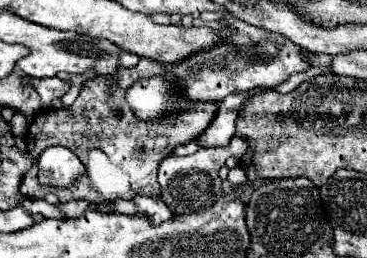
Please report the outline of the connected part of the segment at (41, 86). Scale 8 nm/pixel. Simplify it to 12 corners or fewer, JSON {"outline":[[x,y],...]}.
{"outline":[[26,78],[40,94],[42,108],[70,90],[70,80]]}

